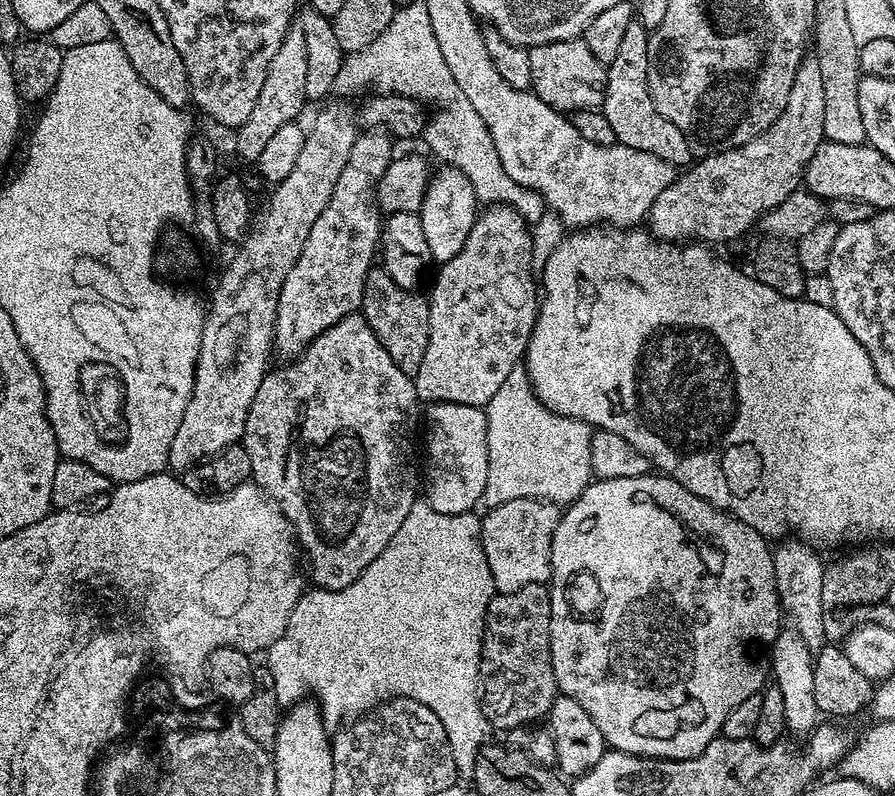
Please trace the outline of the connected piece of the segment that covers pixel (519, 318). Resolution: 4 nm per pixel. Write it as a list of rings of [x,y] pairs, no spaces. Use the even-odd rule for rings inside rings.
[[[493,204],[477,215],[462,250],[439,265],[440,273],[432,284],[432,296],[428,300],[430,343],[414,377],[417,401],[425,405],[465,404],[484,408],[510,370],[521,367],[538,311],[538,284],[532,281],[531,242],[530,225],[522,214],[508,204]]]

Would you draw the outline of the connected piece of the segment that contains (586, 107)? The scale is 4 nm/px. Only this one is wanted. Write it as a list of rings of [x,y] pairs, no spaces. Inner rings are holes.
[[[583,39],[559,40],[558,42],[546,42],[527,49],[530,58],[530,78],[532,79],[531,91],[536,93],[542,102],[546,102],[551,108],[556,108],[565,114],[574,112],[587,112],[596,110],[604,103],[604,91],[608,81],[606,66],[590,54],[590,46],[586,46]]]

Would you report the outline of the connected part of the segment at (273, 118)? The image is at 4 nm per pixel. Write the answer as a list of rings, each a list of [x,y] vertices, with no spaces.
[[[296,22],[289,28],[278,54],[274,54],[274,62],[270,62],[266,82],[262,82],[262,91],[258,94],[258,102],[254,102],[254,110],[250,110],[250,118],[246,118],[246,122],[235,129],[237,154],[248,162],[255,162],[280,127],[301,119],[300,111],[307,100],[306,41],[302,35],[302,26]]]

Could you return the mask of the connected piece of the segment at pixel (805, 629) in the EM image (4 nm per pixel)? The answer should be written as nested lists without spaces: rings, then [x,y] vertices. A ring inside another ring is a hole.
[[[784,538],[779,541],[780,545],[775,545],[772,557],[774,558],[774,582],[780,595],[781,609],[790,619],[791,627],[802,634],[802,642],[806,642],[809,648],[819,650],[824,647],[824,627],[822,626],[822,578],[826,567],[825,561],[820,561],[821,553],[813,545],[799,538]]]

